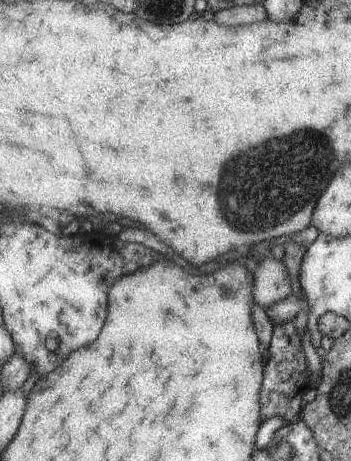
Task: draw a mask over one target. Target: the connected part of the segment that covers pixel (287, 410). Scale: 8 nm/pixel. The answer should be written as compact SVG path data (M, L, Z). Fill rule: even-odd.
M294 320L286 324L274 326L272 340L268 344L268 360L264 360L264 380L260 390L260 422L264 424L272 416L280 416L284 424L290 424L294 416L300 416L300 410L304 408L304 392L312 386L310 384L310 368L304 360L304 350L300 344L300 336L296 332Z

